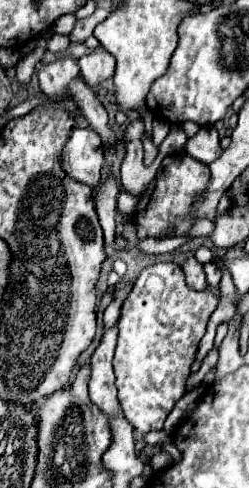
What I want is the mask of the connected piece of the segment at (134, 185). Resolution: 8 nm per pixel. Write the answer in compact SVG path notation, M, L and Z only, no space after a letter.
M134 121L130 123L128 131L126 131L126 157L122 161L122 187L126 193L140 197L150 181L156 175L156 165L144 165L144 149L142 149L142 131L144 131L144 123L142 121Z

